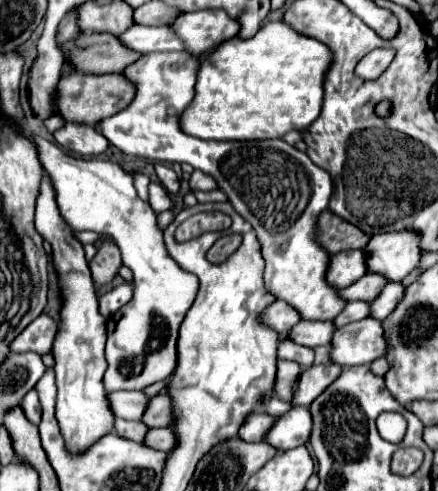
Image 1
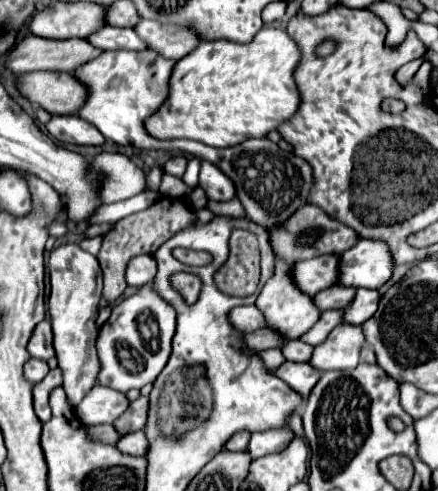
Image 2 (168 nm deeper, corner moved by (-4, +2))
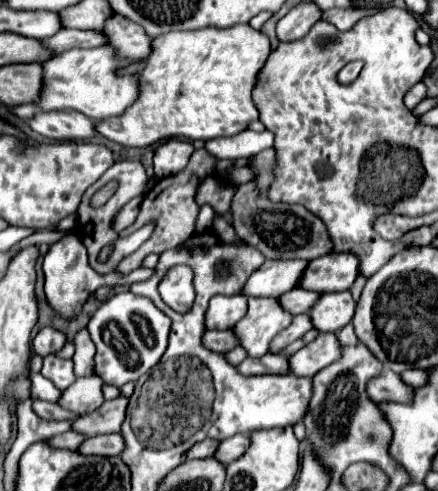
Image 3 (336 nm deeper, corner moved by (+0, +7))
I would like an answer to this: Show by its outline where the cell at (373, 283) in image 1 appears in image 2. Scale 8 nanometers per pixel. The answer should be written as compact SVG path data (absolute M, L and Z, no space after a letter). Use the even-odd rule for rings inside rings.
M332 285L320 293L316 293L312 297L312 301L316 301L316 307L320 311L326 311L326 309L344 309L352 297L354 297L356 289L354 287L340 287L340 285Z

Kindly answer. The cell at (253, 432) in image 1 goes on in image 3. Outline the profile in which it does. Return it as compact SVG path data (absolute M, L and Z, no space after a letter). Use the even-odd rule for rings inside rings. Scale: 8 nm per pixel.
M212 438L202 440L202 442L196 442L196 444L190 448L190 452L188 452L186 458L204 458L204 456L214 456L216 450L218 450L218 444L220 444L220 440L212 440Z

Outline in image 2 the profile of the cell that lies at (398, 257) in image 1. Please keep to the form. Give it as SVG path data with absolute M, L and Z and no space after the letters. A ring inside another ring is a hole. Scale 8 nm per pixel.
M358 239L356 245L340 255L340 279L342 287L378 289L394 271L388 245L382 241Z

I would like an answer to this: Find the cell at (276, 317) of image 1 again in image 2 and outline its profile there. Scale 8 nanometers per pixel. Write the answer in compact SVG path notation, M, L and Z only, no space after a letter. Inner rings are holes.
M256 305L236 307L228 313L228 319L232 321L232 327L240 333L250 333L264 327L264 317Z

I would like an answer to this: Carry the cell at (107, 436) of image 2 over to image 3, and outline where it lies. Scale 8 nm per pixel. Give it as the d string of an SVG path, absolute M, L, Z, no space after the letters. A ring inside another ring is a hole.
M68 430L64 434L58 434L58 436L52 436L50 438L50 444L56 446L56 448L80 448L80 444L84 442L84 434L76 432L76 430Z

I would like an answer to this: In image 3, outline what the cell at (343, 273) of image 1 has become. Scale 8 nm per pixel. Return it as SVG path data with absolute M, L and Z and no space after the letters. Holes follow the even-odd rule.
M266 260L244 286L246 296L282 296L300 286L308 260Z

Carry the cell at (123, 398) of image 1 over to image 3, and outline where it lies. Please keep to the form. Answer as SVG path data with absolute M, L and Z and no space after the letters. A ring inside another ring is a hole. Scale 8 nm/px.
M98 376L78 378L70 388L64 390L60 406L74 412L76 416L86 416L104 404L104 382Z

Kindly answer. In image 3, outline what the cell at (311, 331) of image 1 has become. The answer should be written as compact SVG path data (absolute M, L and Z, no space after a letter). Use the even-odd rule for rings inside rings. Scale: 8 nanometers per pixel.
M208 330L204 334L204 344L214 352L230 352L240 346L240 340L234 330Z

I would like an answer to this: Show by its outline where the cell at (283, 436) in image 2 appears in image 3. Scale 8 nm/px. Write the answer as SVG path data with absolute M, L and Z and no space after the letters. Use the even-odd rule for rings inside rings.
M236 434L236 436L232 436L232 438L222 440L222 442L220 442L220 448L218 448L218 452L216 452L216 458L218 458L220 462L224 462L224 464L230 464L230 462L238 460L238 458L244 456L244 452L248 450L248 444L250 444L248 438L250 438L248 434Z

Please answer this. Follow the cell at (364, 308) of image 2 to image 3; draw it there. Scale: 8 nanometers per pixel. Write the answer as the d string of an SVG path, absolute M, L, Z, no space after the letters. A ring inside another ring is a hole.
M344 290L322 294L320 302L312 308L310 316L320 332L338 332L352 320L354 310L356 300L352 298L350 290Z

